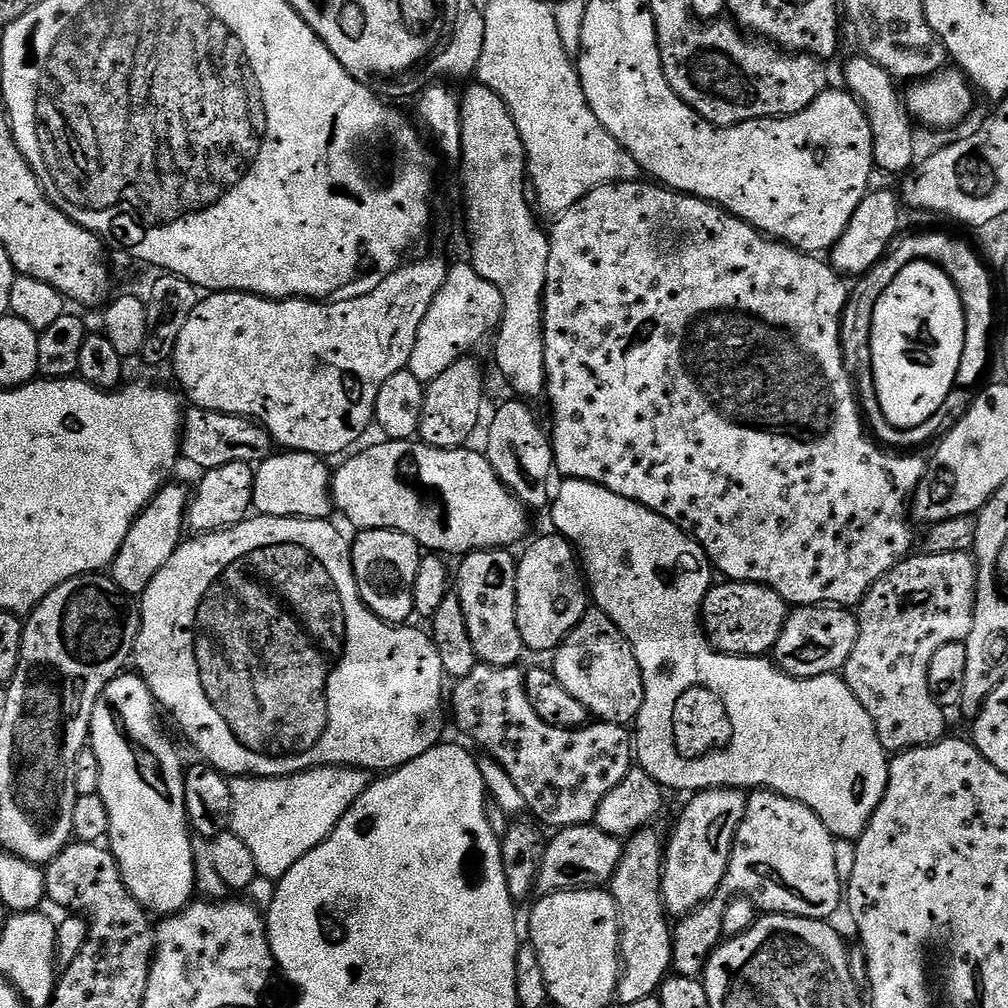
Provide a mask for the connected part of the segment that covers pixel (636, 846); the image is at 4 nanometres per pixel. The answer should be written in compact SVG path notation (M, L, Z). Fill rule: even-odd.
M649 826L627 837L618 870L612 875L610 891L620 919L620 987L619 1003L630 1006L642 998L656 996L660 985L673 971L672 933L668 911L662 898L662 874L666 840Z

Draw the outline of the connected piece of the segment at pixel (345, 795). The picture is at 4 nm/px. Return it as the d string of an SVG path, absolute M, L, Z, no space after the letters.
M308 768L293 776L238 776L230 783L230 831L250 850L259 875L278 882L290 866L314 850L368 789L369 773L359 768Z

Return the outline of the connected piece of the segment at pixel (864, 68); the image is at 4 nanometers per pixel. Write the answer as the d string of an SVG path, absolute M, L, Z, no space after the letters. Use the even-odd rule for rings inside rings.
M863 54L856 57L844 68L844 80L847 91L851 92L864 106L864 112L872 127L872 162L877 169L884 172L913 171L916 160L916 136L912 133L914 121L902 92L899 92L898 81L882 66L875 64Z

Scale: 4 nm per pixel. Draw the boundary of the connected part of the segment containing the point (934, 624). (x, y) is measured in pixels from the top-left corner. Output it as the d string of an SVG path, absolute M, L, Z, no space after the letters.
M967 552L909 555L900 561L891 572L869 590L858 605L858 642L854 642L854 654L843 670L844 681L850 686L854 698L862 702L862 710L870 714L874 730L889 754L908 752L912 748L924 748L945 739L945 709L930 694L930 658L946 642L967 641L970 626L974 626L976 605L976 562Z

